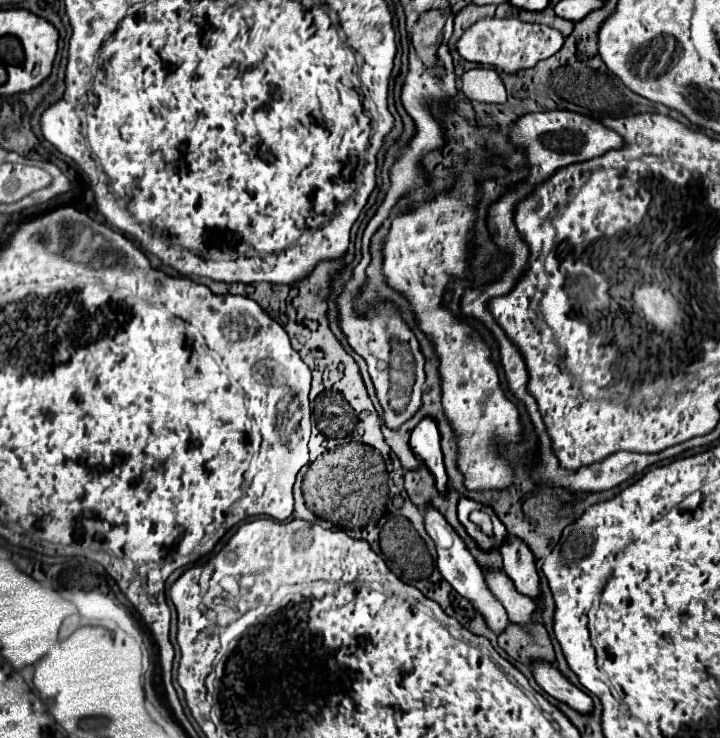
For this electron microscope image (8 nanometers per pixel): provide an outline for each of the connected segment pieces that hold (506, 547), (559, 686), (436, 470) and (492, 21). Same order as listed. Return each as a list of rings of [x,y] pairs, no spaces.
[[[510,537],[500,547],[500,553],[504,559],[504,571],[514,581],[516,591],[530,599],[542,599],[536,561],[534,555],[528,551],[528,547],[520,539]]]
[[[536,661],[536,663],[532,663],[532,671],[534,671],[536,683],[548,695],[558,699],[560,703],[566,703],[568,707],[572,707],[580,715],[590,715],[592,713],[594,703],[590,699],[590,695],[586,695],[584,691],[574,687],[556,667],[552,667],[550,663],[544,663],[544,661]]]
[[[426,417],[422,419],[416,429],[410,435],[410,449],[416,457],[422,459],[422,463],[428,467],[428,471],[432,471],[434,475],[434,483],[438,485],[436,489],[440,493],[446,491],[448,485],[448,477],[446,477],[446,469],[442,463],[442,451],[440,451],[440,433],[436,429],[436,423]]]
[[[484,17],[464,31],[464,35],[456,43],[456,51],[466,61],[496,69],[498,73],[514,75],[518,71],[532,69],[538,61],[558,53],[562,45],[564,45],[564,35],[558,29],[552,29],[548,25],[524,23],[514,17],[502,17],[502,19]]]

